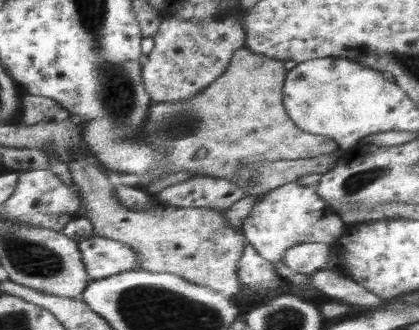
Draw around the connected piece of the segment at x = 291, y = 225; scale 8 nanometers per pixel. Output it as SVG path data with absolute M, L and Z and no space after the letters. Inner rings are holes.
M297 180L264 194L244 221L243 237L270 264L280 263L284 255L300 243L323 242L327 245L342 236L346 224L333 214L312 186L301 186Z

